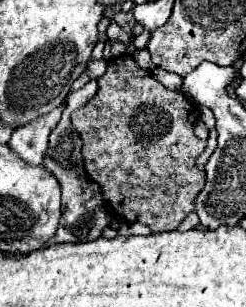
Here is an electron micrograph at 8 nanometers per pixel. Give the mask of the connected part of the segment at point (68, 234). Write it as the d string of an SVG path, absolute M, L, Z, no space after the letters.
M87 83L85 87L71 91L67 95L67 107L63 111L63 117L59 121L59 125L53 129L51 137L49 137L49 149L47 149L47 159L43 161L43 167L47 167L51 173L55 173L57 181L61 183L61 225L55 233L55 237L51 237L45 247L57 243L85 243L85 241L95 241L101 237L101 231L111 223L111 213L107 211L109 207L105 205L105 199L101 197L101 191L97 191L97 185L93 185L93 181L89 181L85 177L85 169L83 169L83 161L81 161L81 137L79 133L73 129L69 115L79 109L81 105L85 105L89 99L93 99L97 93L97 83Z

